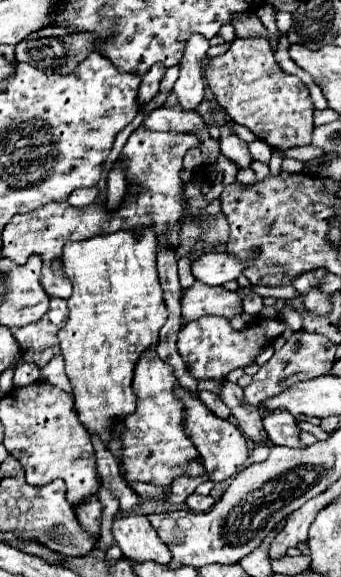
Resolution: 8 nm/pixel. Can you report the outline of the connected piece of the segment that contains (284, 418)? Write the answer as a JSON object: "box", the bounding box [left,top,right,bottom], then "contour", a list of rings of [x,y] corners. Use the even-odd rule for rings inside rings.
{"box":[262,410,302,448],"contour":[[[272,410],[272,412],[268,412],[262,418],[262,424],[264,424],[268,440],[272,444],[288,446],[288,448],[302,446],[300,440],[298,440],[300,430],[298,430],[296,420],[292,418],[292,414],[288,410]]]}

